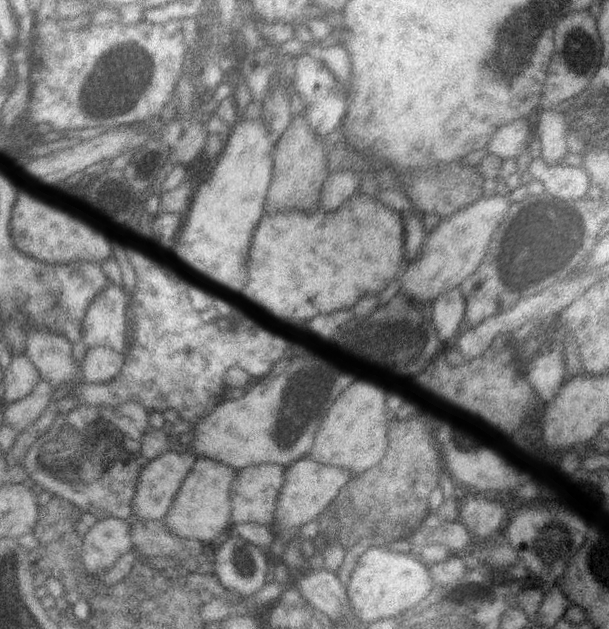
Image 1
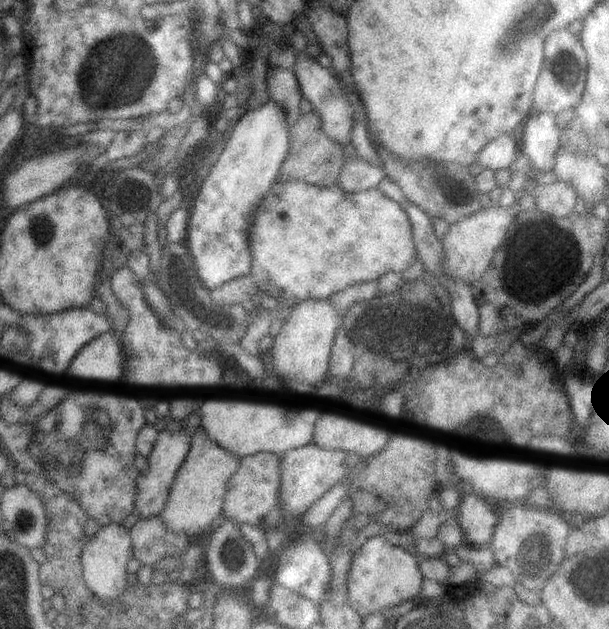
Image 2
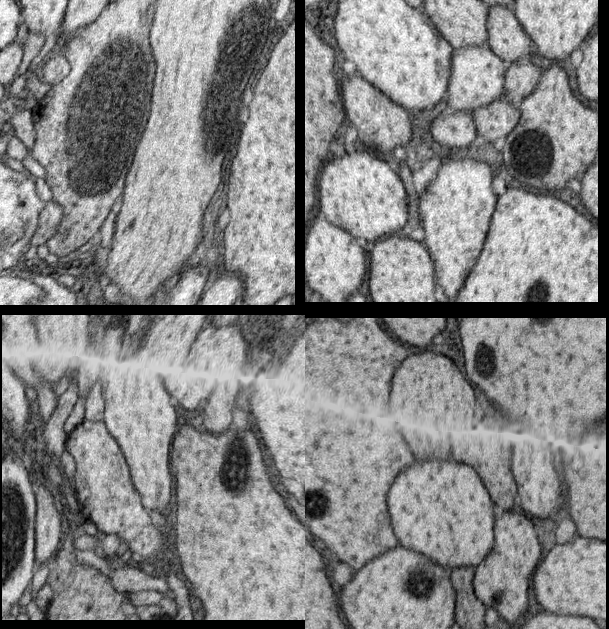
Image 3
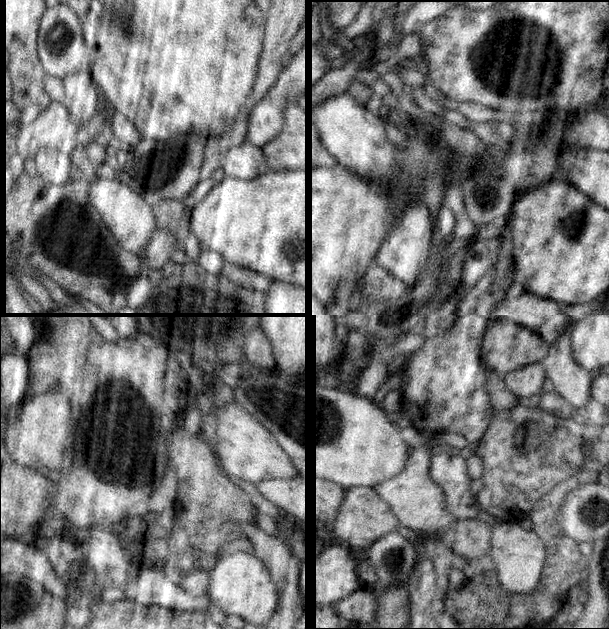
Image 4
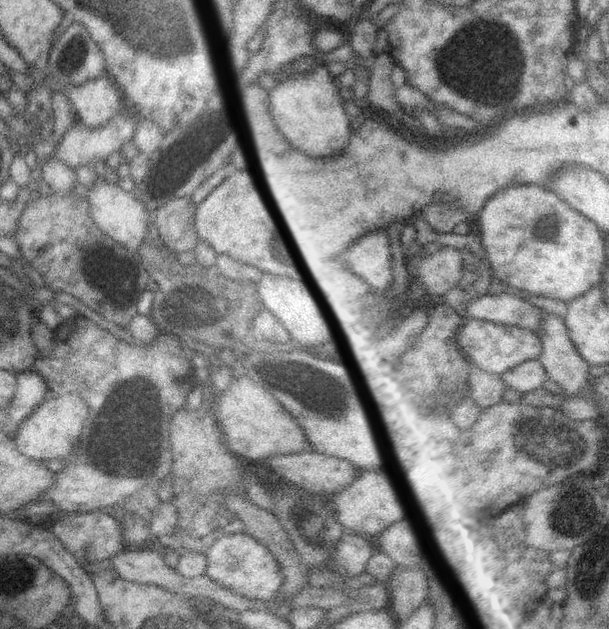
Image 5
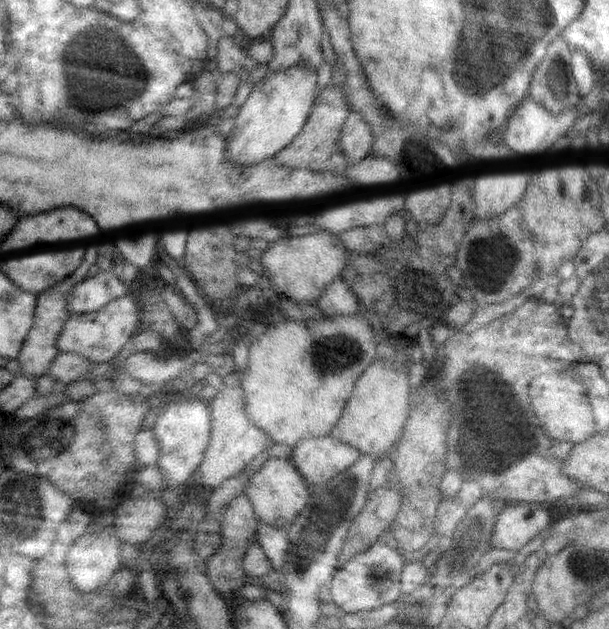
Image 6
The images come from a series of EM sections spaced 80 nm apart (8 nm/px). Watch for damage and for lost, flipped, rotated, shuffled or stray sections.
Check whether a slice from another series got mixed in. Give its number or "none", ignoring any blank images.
3

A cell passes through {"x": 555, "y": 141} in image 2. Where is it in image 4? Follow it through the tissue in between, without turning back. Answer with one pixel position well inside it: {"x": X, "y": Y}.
{"x": 81, "y": 100}

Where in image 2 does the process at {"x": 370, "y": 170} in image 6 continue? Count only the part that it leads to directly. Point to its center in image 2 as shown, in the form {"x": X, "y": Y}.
{"x": 357, "y": 175}

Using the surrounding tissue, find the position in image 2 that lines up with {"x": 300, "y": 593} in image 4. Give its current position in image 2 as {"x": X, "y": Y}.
{"x": 320, "y": 576}

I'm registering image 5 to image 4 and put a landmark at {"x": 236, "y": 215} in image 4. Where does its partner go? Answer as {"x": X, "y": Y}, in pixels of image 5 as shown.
{"x": 233, "y": 214}

